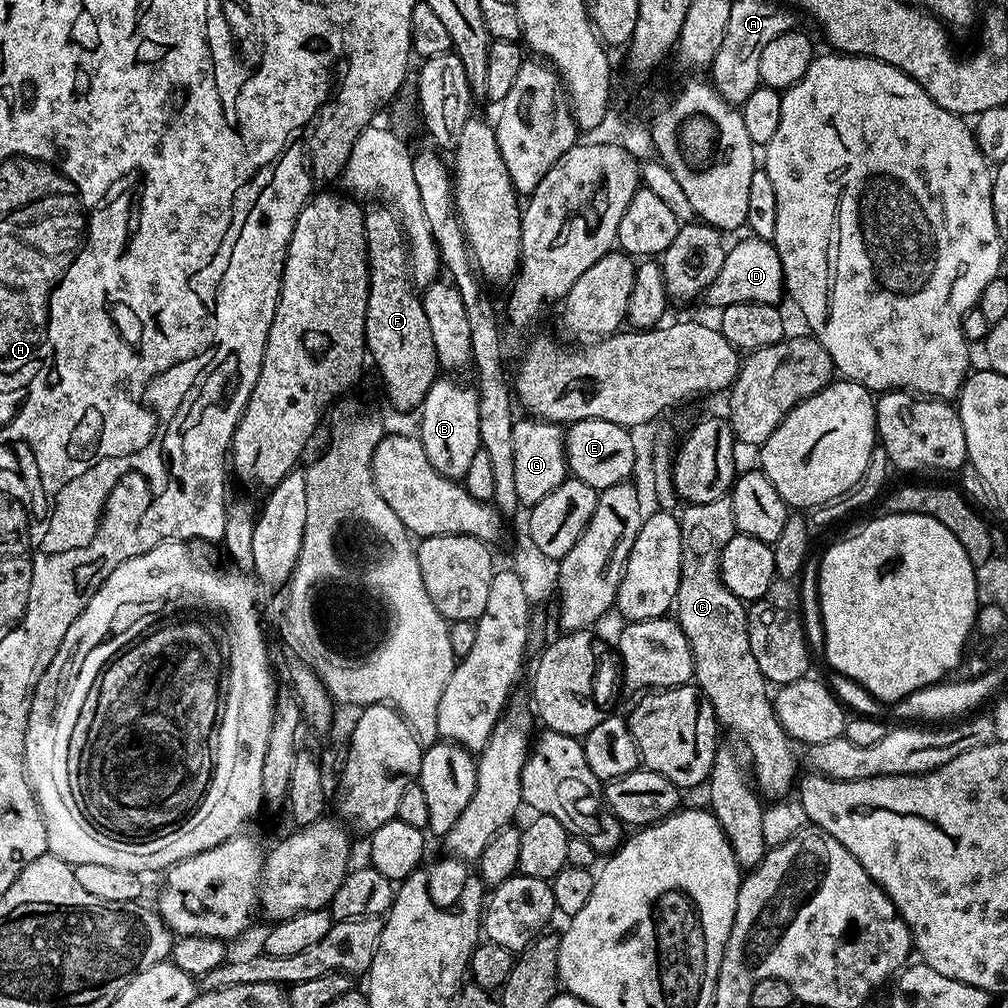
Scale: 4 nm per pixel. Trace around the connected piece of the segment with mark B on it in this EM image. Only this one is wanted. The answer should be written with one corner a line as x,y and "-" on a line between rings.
438,378
430,386
426,398
420,403
420,432
418,439
430,458
430,466
446,478
463,481
466,470
470,470
470,461
474,454
481,452
478,434
478,398
471,383
459,384
456,380

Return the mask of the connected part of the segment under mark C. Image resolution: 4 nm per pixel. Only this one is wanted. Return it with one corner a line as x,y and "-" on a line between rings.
725,498
689,504
683,510
685,512
678,516
682,534
682,566
674,619
682,626
692,647
696,667
695,687
712,703
719,727
729,728
741,740
739,743
746,749
757,789
765,797
772,796
768,798
787,797
791,788
793,791
798,776
796,752
792,749
794,741
780,725
770,685
762,670
758,670
754,654
750,654
745,601
730,594
720,577
722,550
726,542
737,535
732,501

